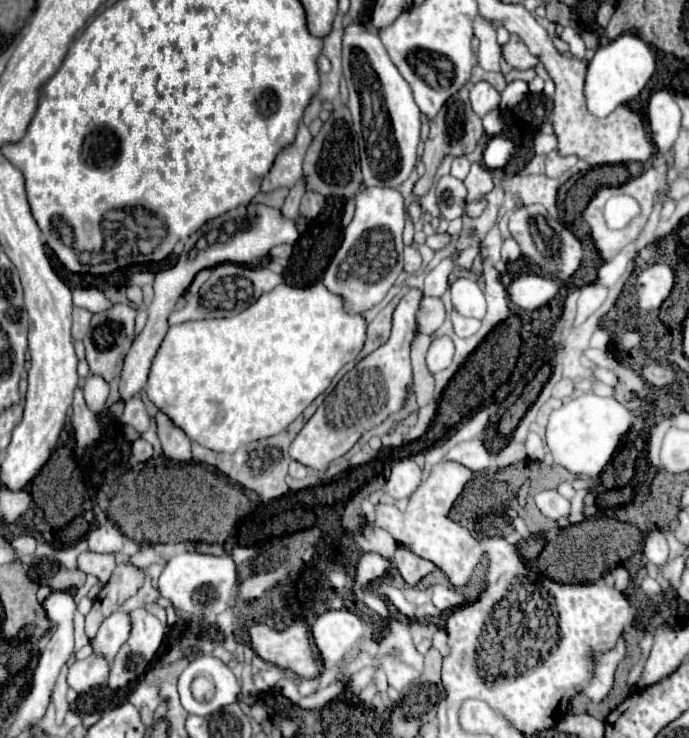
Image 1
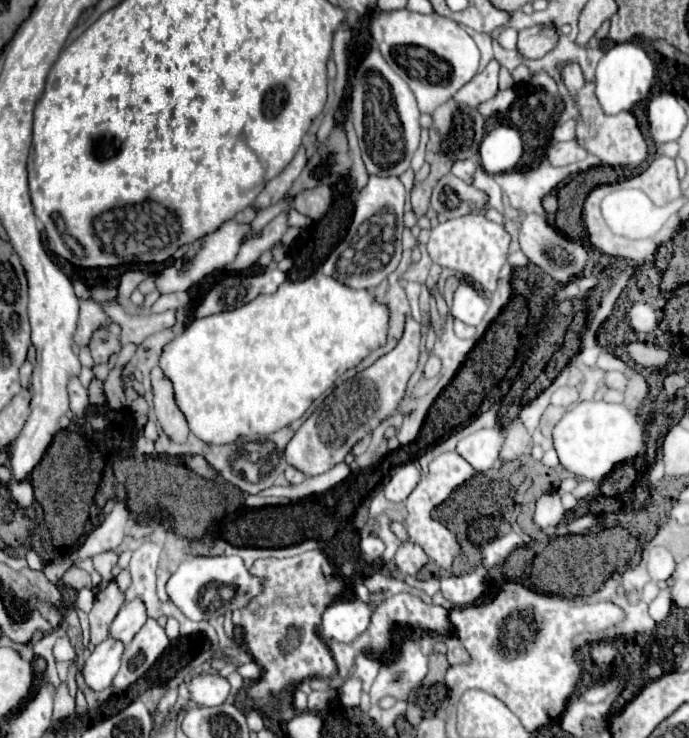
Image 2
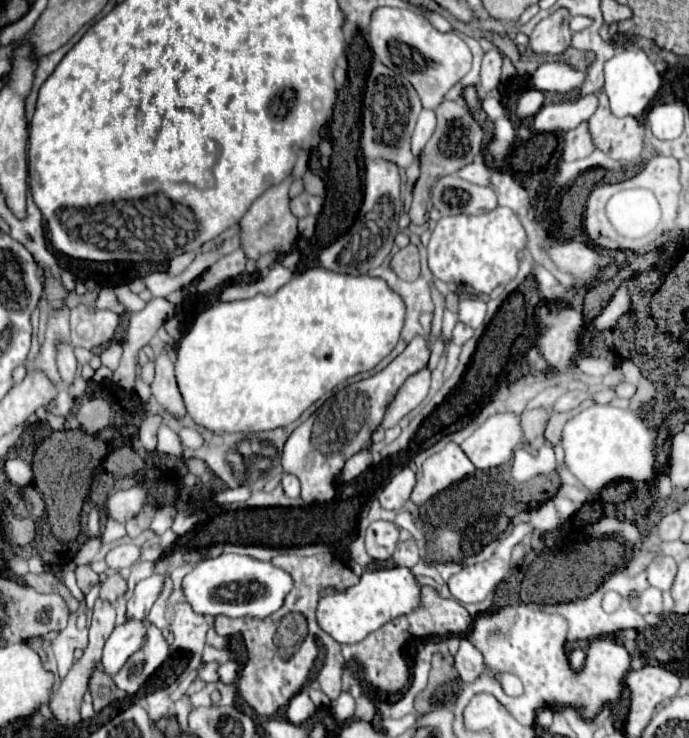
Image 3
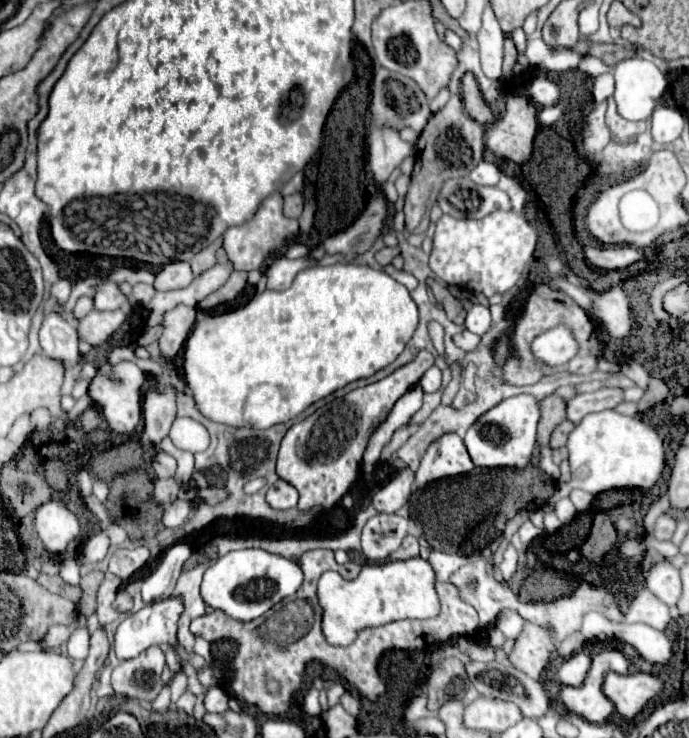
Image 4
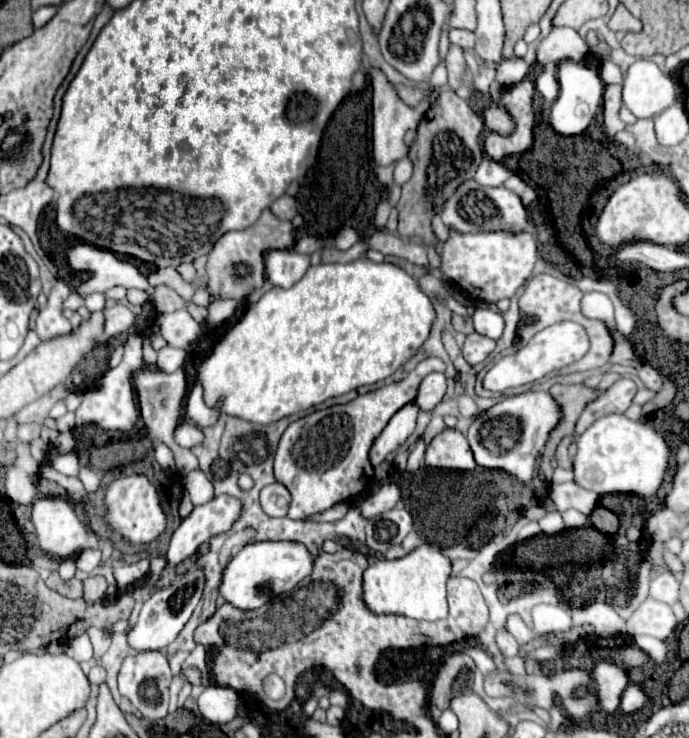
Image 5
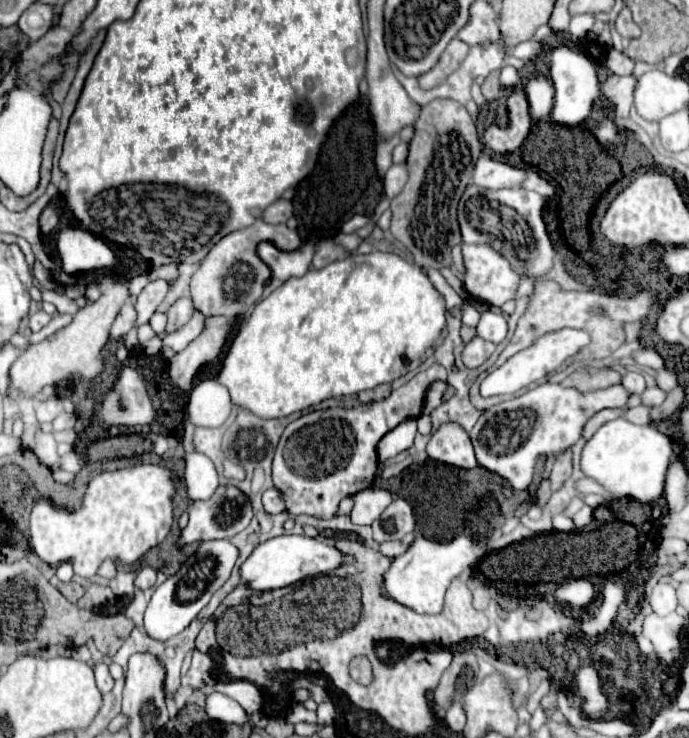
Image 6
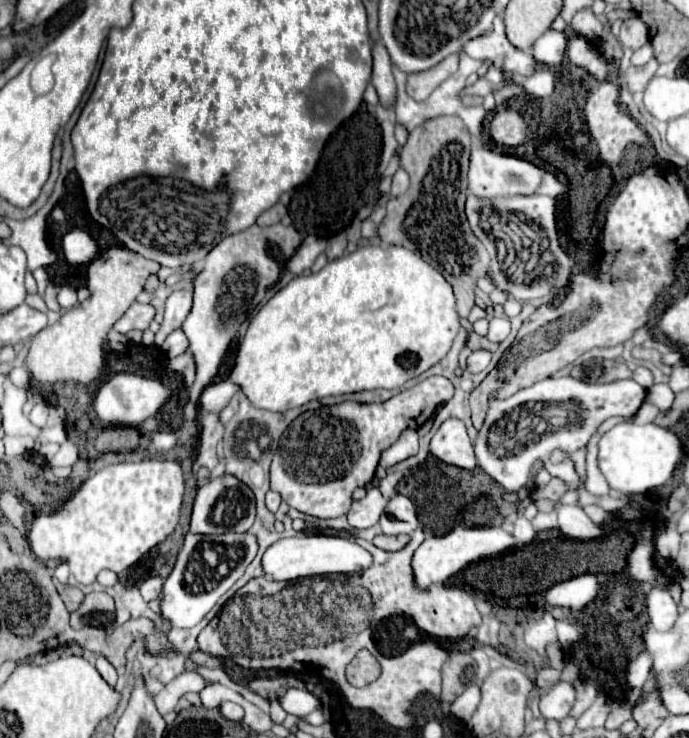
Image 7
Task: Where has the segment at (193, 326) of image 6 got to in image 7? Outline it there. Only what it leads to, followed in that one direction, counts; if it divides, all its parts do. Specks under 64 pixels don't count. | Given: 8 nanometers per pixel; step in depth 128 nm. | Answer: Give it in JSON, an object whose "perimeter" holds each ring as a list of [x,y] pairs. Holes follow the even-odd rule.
{"perimeter":[[[176,330],[176,332],[172,332],[172,334],[164,340],[162,350],[168,354],[168,358],[176,358],[176,356],[180,356],[182,352],[186,352],[188,346],[190,346],[190,342],[188,342],[186,334],[184,334],[182,330]]]}

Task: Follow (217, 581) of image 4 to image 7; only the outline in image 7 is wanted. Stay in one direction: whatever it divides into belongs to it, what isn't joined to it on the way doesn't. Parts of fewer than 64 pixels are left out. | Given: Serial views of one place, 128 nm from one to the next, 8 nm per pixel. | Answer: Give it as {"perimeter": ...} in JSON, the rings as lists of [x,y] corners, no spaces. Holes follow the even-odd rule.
{"perimeter":[[[298,534],[294,538],[282,538],[274,542],[262,556],[262,570],[266,576],[272,580],[296,580],[304,576],[318,576],[318,574],[356,574],[362,572],[364,568],[372,566],[372,556],[358,546],[354,540],[348,538],[338,538],[338,536],[306,536]]]}

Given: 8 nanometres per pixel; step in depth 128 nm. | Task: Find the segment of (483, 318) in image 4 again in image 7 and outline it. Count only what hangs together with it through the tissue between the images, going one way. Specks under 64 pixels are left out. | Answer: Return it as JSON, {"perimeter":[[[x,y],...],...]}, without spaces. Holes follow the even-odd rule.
{"perimeter":[[[494,316],[494,318],[490,320],[490,328],[488,328],[486,338],[488,338],[490,342],[500,344],[508,334],[510,334],[510,320],[508,320],[508,318],[496,318],[496,316]]]}

